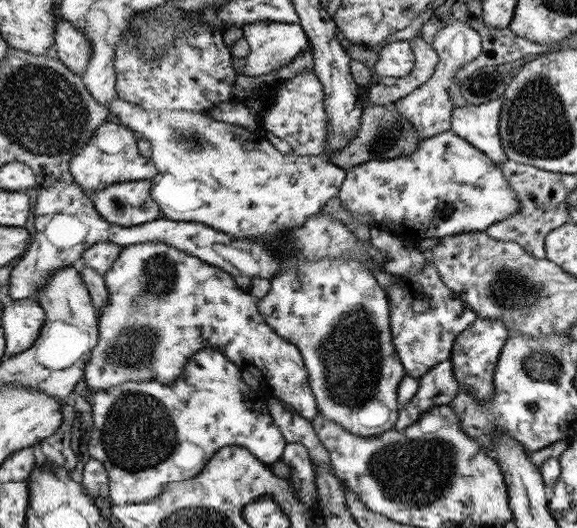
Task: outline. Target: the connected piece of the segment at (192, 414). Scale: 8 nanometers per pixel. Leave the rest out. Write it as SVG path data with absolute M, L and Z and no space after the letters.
M205 348L193 356L186 365L184 375L171 385L151 379L94 392L95 426L90 454L102 461L109 470L113 504L126 506L147 503L163 493L167 484L195 477L221 448L244 447L261 461L279 461L288 441L269 414L267 401L255 401L257 386L243 383L239 368L221 351Z

